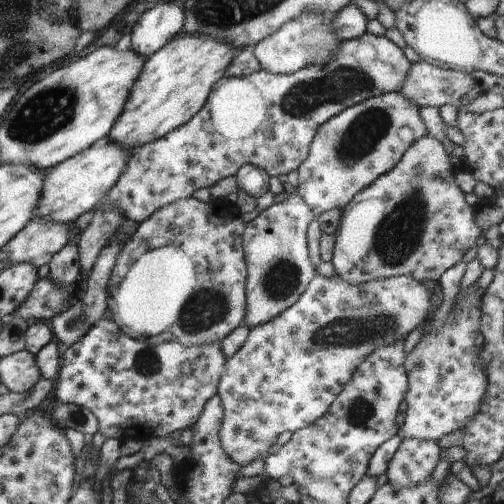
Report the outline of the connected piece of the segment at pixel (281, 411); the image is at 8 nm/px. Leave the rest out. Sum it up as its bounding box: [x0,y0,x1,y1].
[217,274,435,466]

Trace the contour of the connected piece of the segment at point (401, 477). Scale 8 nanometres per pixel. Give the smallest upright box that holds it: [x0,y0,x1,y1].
[385,439,441,488]

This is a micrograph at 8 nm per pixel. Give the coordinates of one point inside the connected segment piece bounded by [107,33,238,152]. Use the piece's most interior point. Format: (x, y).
(175, 82)

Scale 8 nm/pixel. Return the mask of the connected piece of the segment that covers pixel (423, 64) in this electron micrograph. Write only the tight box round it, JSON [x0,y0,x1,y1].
[398,60,473,109]

